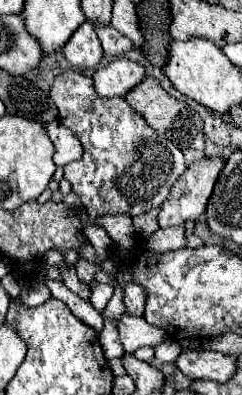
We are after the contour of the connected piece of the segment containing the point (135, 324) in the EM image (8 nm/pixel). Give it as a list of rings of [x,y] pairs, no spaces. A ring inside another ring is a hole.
[[[123,314],[117,322],[119,326],[119,334],[121,334],[121,344],[125,348],[127,356],[133,356],[135,350],[143,348],[143,346],[157,346],[167,338],[167,332],[163,332],[163,328],[155,328],[151,324],[147,324],[147,320],[143,320],[143,316],[131,316],[131,314]]]

